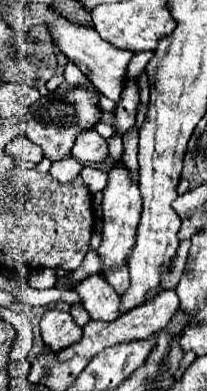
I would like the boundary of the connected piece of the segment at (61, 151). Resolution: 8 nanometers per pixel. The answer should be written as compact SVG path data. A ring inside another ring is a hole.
M61 87L49 93L45 101L37 101L33 103L33 107L29 107L25 115L27 137L39 147L43 147L45 157L49 157L51 161L59 161L71 153L77 131L81 127L95 127L95 123L99 121L99 115L101 115L101 109L99 109L97 97L91 91L83 87L67 87L67 89Z

